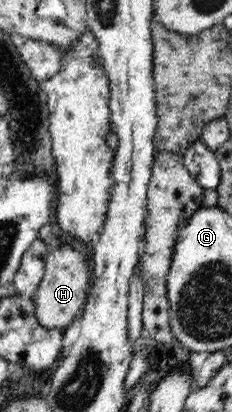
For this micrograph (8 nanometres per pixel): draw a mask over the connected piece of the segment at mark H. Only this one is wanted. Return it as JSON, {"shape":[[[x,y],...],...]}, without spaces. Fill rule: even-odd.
{"shape":[[[75,243],[60,244],[50,252],[39,289],[32,296],[35,302],[35,316],[40,325],[47,328],[65,329],[87,303],[91,283],[91,265],[93,262],[85,256],[83,250],[77,250]]]}

